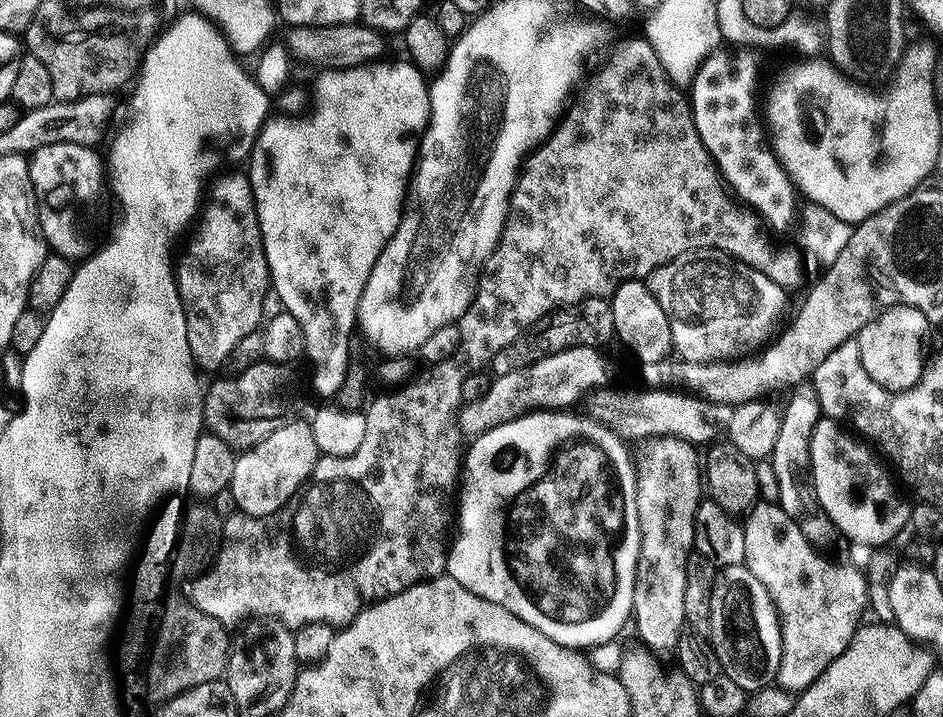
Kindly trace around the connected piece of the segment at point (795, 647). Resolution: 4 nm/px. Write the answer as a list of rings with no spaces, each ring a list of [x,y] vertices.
[[[760,500],[748,509],[742,523],[744,526],[744,537],[746,538],[746,554],[744,555],[743,565],[750,570],[750,574],[754,574],[754,578],[758,578],[758,582],[762,582],[762,586],[766,586],[766,590],[772,599],[772,605],[776,608],[776,614],[780,618],[780,644],[783,646],[783,656],[780,659],[779,687],[785,688],[790,693],[799,694],[805,688],[809,688],[822,674],[822,670],[826,670],[830,666],[830,662],[834,662],[834,658],[838,658],[850,646],[857,629],[862,623],[860,615],[866,612],[868,608],[868,578],[861,569],[859,572],[852,564],[839,564],[838,561],[831,560],[828,556],[823,556],[820,553],[823,551],[818,550],[817,545],[812,544],[805,538],[802,530],[798,530],[796,523],[780,509],[779,503]]]

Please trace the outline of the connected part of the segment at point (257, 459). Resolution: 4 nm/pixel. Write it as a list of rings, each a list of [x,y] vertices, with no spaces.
[[[297,418],[291,424],[282,426],[270,434],[270,438],[262,438],[262,442],[255,444],[253,448],[245,448],[237,455],[234,466],[234,478],[230,489],[234,494],[234,502],[237,509],[245,512],[248,516],[269,516],[274,514],[282,505],[288,503],[293,496],[297,495],[313,479],[316,471],[316,462],[322,453],[314,442],[311,423]]]

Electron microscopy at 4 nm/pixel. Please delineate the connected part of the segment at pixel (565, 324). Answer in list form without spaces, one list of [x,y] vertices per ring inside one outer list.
[[[591,296],[585,300],[579,300],[577,304],[566,304],[554,312],[549,312],[538,323],[533,324],[527,332],[523,332],[513,344],[506,346],[506,350],[498,350],[498,354],[494,354],[490,368],[496,376],[510,374],[512,370],[522,370],[562,350],[570,350],[578,346],[603,349],[604,344],[613,343],[615,335],[611,303],[605,297]]]

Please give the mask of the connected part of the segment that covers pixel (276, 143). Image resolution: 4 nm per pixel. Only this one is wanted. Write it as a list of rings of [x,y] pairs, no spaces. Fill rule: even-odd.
[[[377,62],[358,66],[357,68],[325,68],[319,73],[316,80],[316,92],[314,88],[314,109],[312,117],[307,118],[269,118],[265,120],[258,138],[252,147],[252,155],[247,161],[246,175],[252,187],[252,197],[256,203],[258,214],[258,226],[264,243],[264,253],[268,263],[268,279],[274,296],[280,299],[279,307],[289,312],[305,332],[305,341],[309,344],[308,356],[312,358],[312,388],[320,396],[336,398],[345,381],[348,364],[348,345],[354,339],[354,333],[358,328],[356,315],[362,298],[362,290],[366,290],[366,282],[374,270],[374,262],[382,254],[382,250],[390,242],[390,238],[398,230],[400,214],[404,211],[404,202],[408,195],[414,165],[418,159],[417,137],[423,133],[428,126],[428,115],[430,114],[430,98],[428,90],[429,81],[425,73],[421,72],[411,62]],[[388,72],[392,72],[392,184],[356,184],[356,176],[368,176],[368,164],[380,164],[380,104],[388,104]]]

